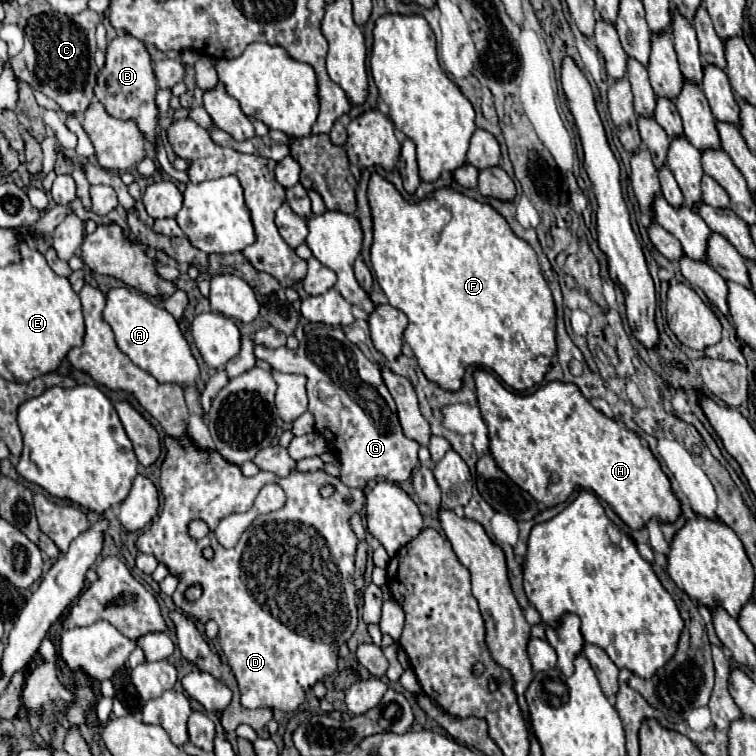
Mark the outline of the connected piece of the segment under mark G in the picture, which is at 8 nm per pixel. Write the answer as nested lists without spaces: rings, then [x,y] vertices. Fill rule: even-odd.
[[[316,326],[312,330],[302,334],[298,350],[288,350],[286,346],[276,350],[256,348],[256,358],[286,374],[308,374],[314,362],[314,384],[306,384],[308,408],[316,418],[316,430],[328,438],[336,450],[332,454],[342,462],[340,478],[346,486],[364,488],[366,482],[376,476],[390,482],[408,480],[418,466],[420,444],[402,434],[396,404],[382,382],[380,368],[344,336],[342,328]]]

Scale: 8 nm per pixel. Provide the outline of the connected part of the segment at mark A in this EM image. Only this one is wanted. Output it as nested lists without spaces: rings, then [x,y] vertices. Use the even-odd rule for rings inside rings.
[[[112,288],[106,292],[106,308],[102,312],[116,336],[118,348],[142,370],[152,374],[158,382],[196,384],[200,378],[198,364],[190,352],[178,322],[164,308],[156,306],[148,296],[130,288]]]

